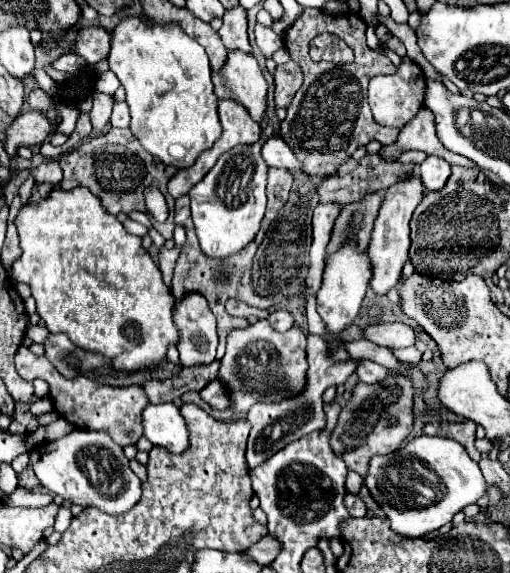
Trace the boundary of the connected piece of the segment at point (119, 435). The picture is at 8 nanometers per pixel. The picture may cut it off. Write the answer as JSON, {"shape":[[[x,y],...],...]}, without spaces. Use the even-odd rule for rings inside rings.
{"shape":[[[20,346],[16,352],[16,368],[24,380],[36,380],[36,378],[46,380],[50,384],[52,404],[56,406],[60,416],[70,420],[74,426],[108,430],[110,436],[120,446],[136,444],[136,440],[142,438],[142,412],[150,404],[150,400],[140,386],[116,388],[116,386],[94,382],[94,380],[84,378],[84,376],[68,380],[56,370],[56,366],[50,364],[50,360],[46,360],[46,356],[36,356],[26,346]]]}

